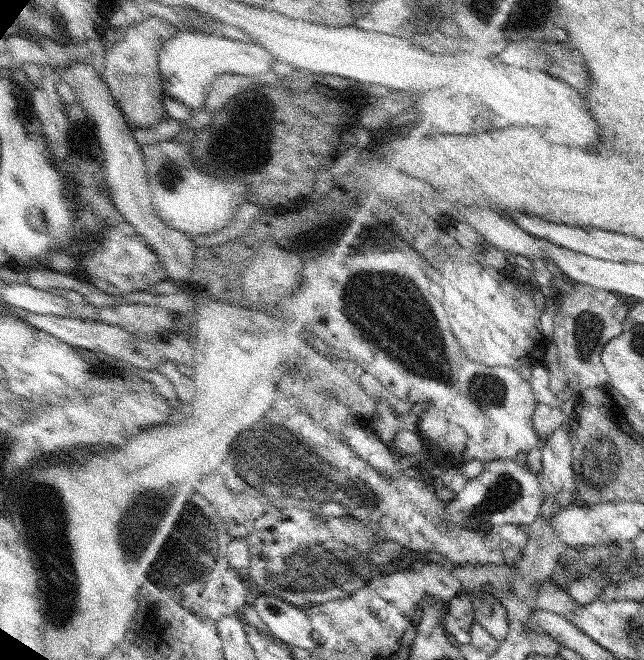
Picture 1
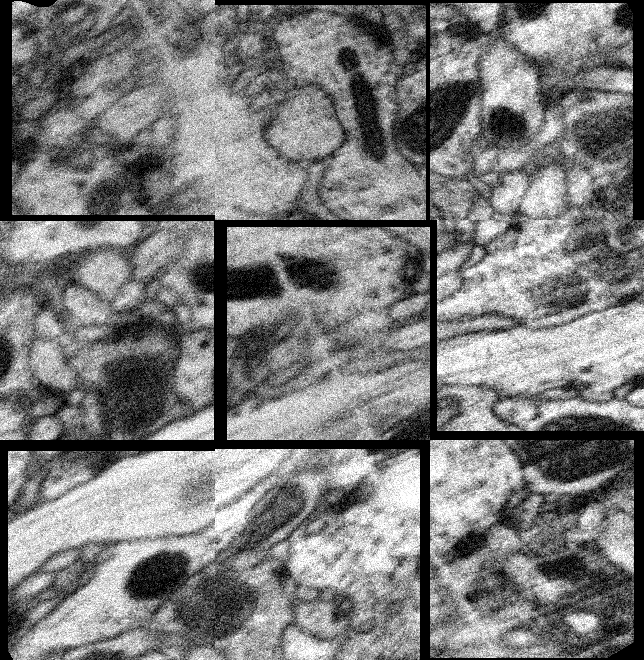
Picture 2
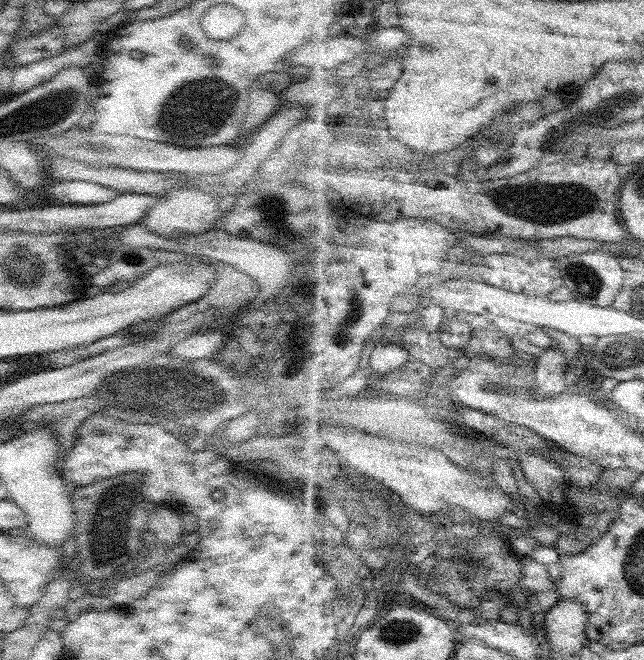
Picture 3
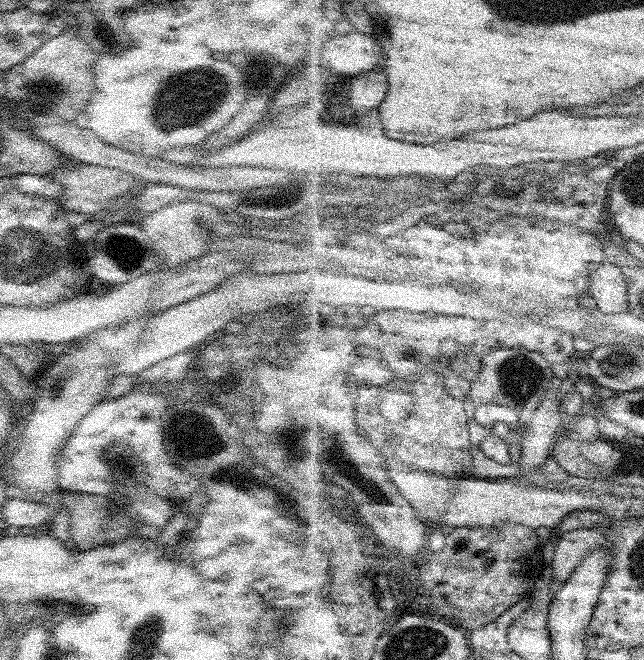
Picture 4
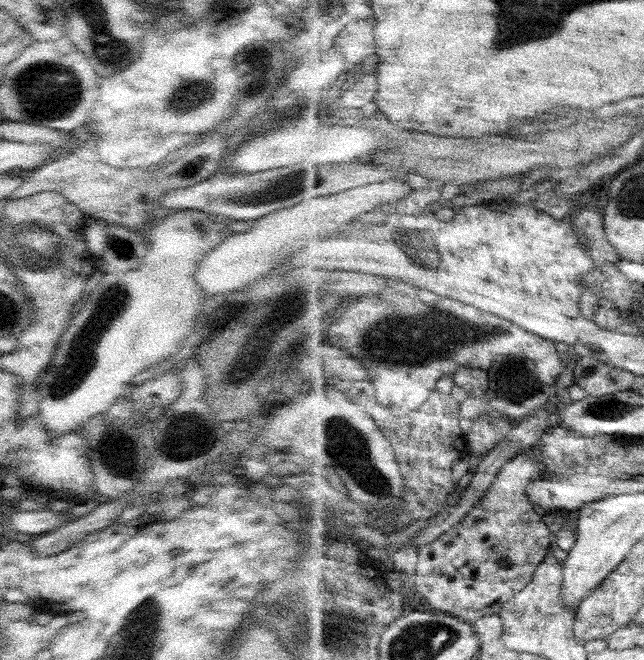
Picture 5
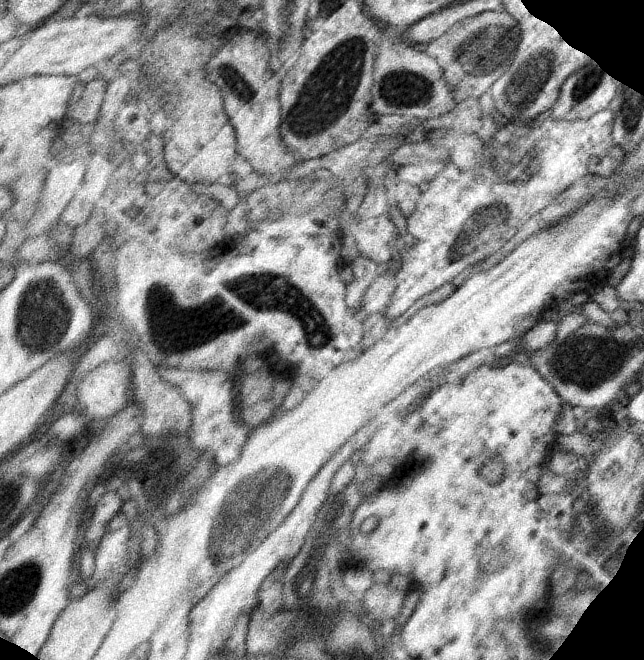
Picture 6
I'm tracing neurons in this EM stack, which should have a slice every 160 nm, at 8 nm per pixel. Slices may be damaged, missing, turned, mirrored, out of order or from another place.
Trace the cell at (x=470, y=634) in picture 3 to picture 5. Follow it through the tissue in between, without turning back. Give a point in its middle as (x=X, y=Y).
(x=535, y=620)

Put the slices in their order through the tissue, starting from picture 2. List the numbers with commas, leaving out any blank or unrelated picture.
2, 6, 3, 4, 5, 1

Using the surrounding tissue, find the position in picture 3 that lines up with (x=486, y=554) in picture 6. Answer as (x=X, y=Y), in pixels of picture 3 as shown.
(x=262, y=603)

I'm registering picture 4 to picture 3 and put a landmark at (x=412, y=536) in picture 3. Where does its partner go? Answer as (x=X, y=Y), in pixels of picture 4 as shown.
(x=427, y=549)

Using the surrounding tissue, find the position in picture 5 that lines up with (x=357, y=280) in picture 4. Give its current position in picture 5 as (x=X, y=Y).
(x=358, y=271)

